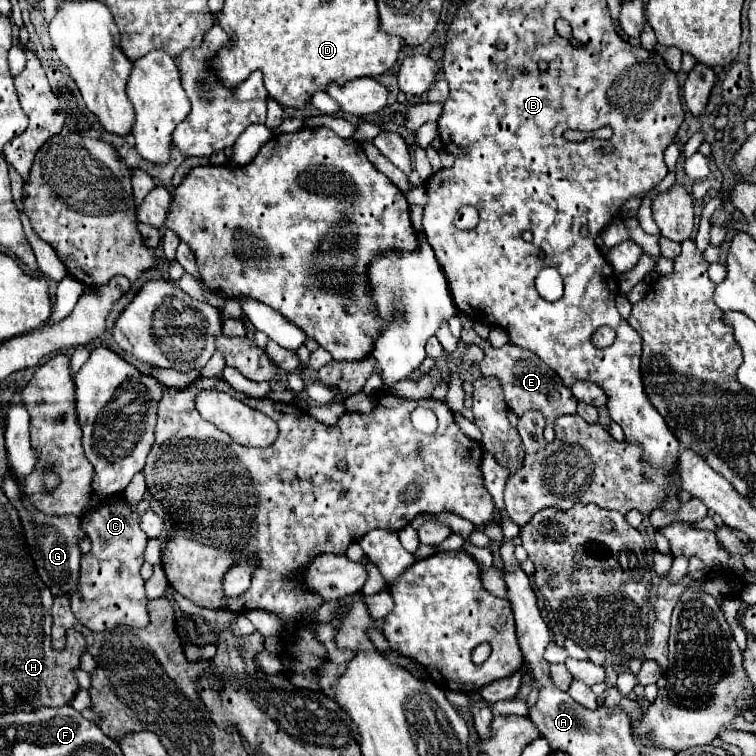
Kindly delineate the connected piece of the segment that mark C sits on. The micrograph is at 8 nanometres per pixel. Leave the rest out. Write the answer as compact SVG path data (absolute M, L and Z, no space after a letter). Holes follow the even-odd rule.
M110 498L102 500L98 508L82 516L82 528L92 540L92 552L82 556L82 588L78 588L78 596L72 596L72 612L78 616L80 624L94 632L110 630L114 626L144 628L148 624L148 600L144 594L144 580L140 576L148 538L138 528L138 512L148 508L148 500L128 504L124 498ZM106 550L112 552L120 562L106 562Z

